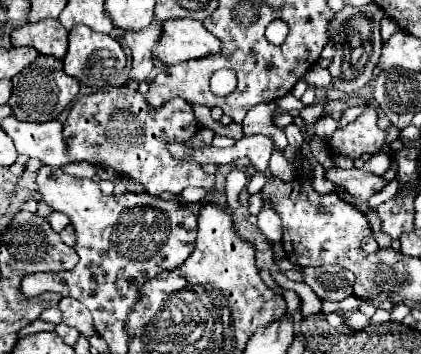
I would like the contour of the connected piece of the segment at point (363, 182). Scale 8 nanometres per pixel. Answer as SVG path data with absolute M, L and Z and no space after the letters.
M334 168L334 170L326 170L328 180L338 182L342 186L346 186L346 190L356 198L356 200L368 200L370 196L374 196L376 192L384 190L388 180L382 176L376 176L372 172L366 172L364 168L352 168L352 170L342 170L342 168Z

